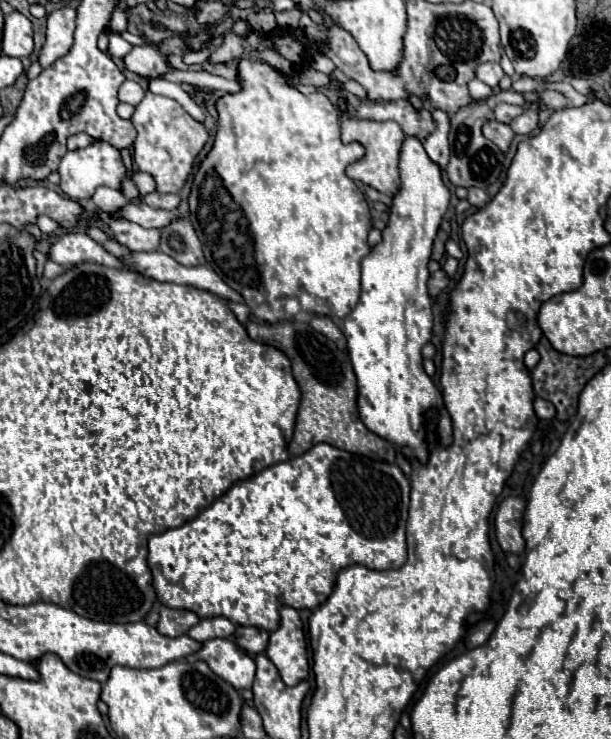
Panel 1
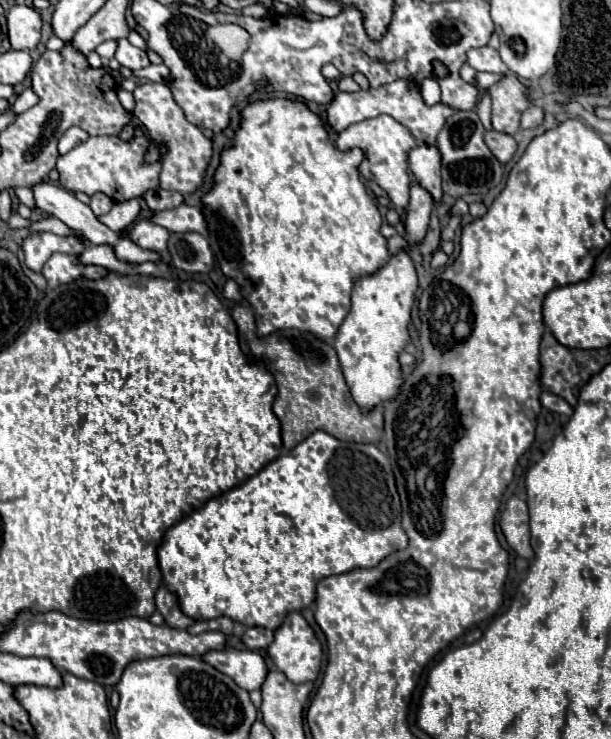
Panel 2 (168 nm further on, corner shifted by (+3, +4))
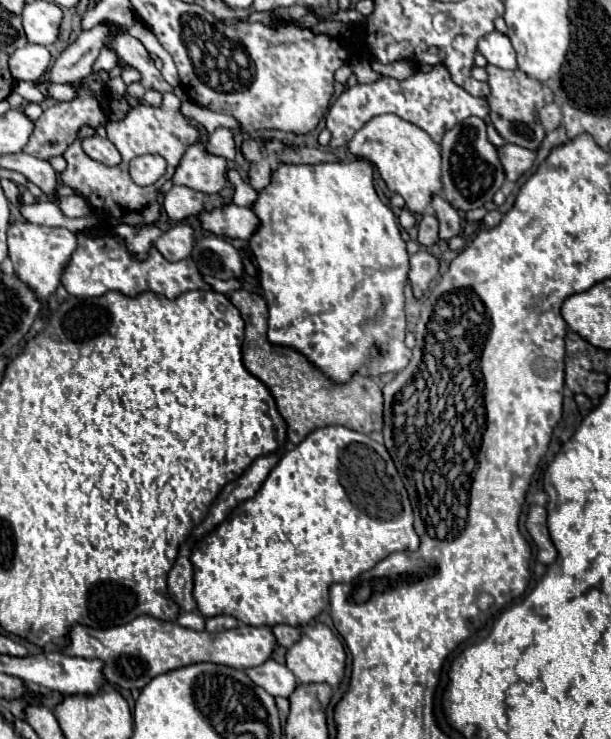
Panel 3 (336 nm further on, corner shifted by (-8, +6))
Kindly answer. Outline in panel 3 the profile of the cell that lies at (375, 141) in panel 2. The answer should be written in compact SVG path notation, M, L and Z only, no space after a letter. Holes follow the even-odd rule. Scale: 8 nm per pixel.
M379 115L365 123L349 143L349 151L373 163L379 169L379 175L393 193L399 193L405 199L405 207L411 213L425 213L429 201L441 193L441 153L437 143L409 121L403 121L395 115Z

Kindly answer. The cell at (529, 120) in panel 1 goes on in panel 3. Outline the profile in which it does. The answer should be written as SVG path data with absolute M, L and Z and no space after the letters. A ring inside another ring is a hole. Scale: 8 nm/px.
M555 103L545 105L545 107L539 111L539 117L541 117L541 121L543 121L543 125L545 125L545 129L547 129L547 131L557 129L557 127L561 125L561 121L563 121L561 109L559 109Z

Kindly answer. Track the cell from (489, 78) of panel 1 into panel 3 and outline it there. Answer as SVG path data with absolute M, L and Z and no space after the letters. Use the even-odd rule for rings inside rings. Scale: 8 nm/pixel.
M493 31L479 39L479 51L485 55L485 59L501 69L517 69L515 61L515 49L507 35Z

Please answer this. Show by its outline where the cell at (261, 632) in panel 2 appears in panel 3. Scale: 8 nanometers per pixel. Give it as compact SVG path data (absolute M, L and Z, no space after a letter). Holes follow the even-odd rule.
M275 625L273 627L273 633L275 633L275 637L277 637L277 643L281 645L281 647L291 647L293 643L297 643L299 641L299 637L301 637L301 629L299 627L291 627L291 625Z

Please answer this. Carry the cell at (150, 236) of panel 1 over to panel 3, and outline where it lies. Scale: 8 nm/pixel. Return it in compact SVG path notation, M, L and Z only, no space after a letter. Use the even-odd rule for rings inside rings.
M175 223L167 233L163 233L155 245L161 251L161 255L169 261L181 261L191 255L193 243L195 243L195 231L187 223Z

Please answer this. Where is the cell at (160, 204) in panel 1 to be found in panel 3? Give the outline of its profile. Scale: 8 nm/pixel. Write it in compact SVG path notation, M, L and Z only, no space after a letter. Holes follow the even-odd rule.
M173 185L173 189L165 195L163 203L163 209L173 221L197 217L203 211L203 207L205 207L205 195L183 185Z

